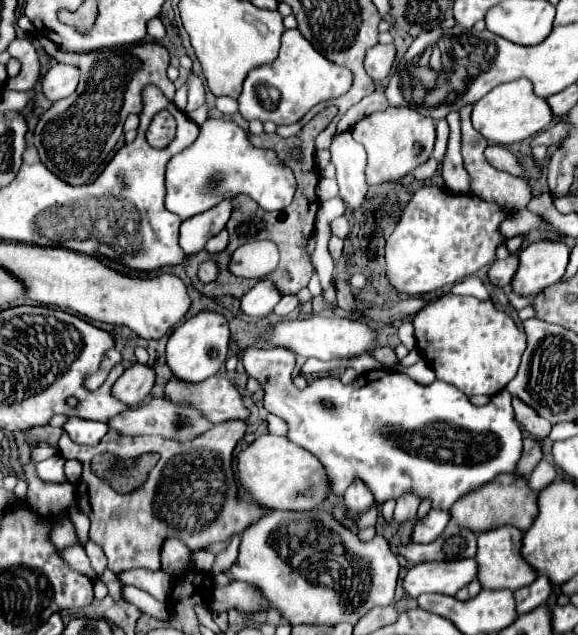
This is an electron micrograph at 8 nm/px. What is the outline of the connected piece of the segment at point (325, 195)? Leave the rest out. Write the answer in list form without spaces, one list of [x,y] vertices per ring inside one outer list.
[[[321,179],[317,187],[317,195],[321,201],[337,197],[337,181],[335,179]]]

